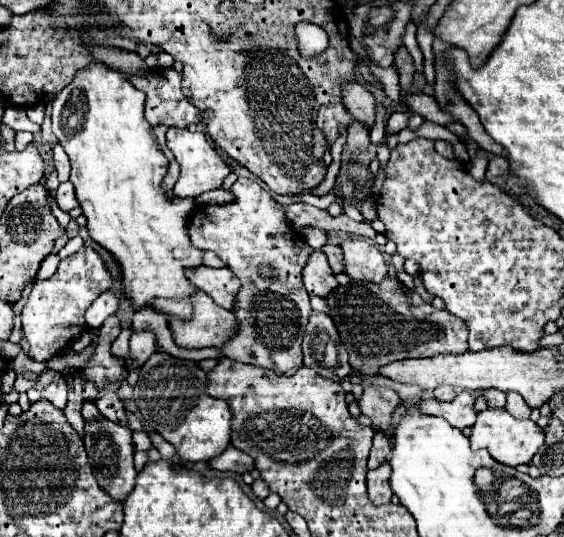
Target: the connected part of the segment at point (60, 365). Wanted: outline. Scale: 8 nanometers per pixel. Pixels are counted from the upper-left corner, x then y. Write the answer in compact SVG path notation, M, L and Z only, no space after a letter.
M89 345L81 353L75 353L73 349L65 349L65 351L57 353L57 355L53 355L53 359L49 359L45 363L45 371L53 369L53 371L61 371L63 373L63 371L69 371L69 369L79 369L83 363L87 363L91 351L93 351L93 345Z

